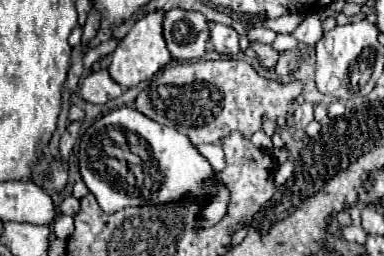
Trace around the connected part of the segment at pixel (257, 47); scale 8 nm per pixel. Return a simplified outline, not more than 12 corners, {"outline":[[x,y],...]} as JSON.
{"outline":[[263,41],[249,47],[261,63],[261,69],[275,69],[281,53]]}

